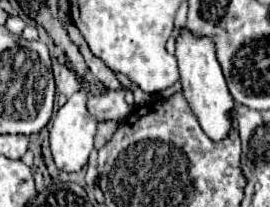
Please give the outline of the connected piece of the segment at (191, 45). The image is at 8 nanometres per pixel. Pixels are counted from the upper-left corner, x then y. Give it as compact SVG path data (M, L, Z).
M180 28L176 34L176 58L180 68L180 82L184 88L184 96L190 102L190 108L200 120L202 130L214 138L222 140L230 128L232 128L232 112L234 112L234 100L228 92L226 80L222 76L222 68L216 58L216 46L208 36L192 34L188 28Z

